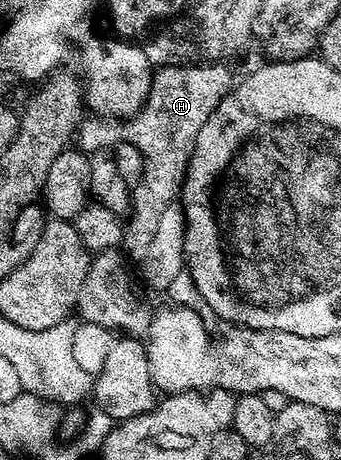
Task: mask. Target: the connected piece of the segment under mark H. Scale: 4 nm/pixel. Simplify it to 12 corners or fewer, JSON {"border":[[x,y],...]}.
{"border":[[223,63],[165,66],[130,119],[92,116],[88,155],[141,151],[122,248],[151,289],[185,269],[183,182],[232,88]]}

